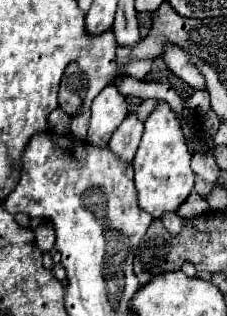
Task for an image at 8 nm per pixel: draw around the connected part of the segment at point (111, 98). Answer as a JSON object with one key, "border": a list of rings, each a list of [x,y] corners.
{"border":[[[109,83],[91,103],[91,121],[87,141],[95,147],[105,147],[113,131],[127,117],[125,97],[117,91],[115,83]]]}

